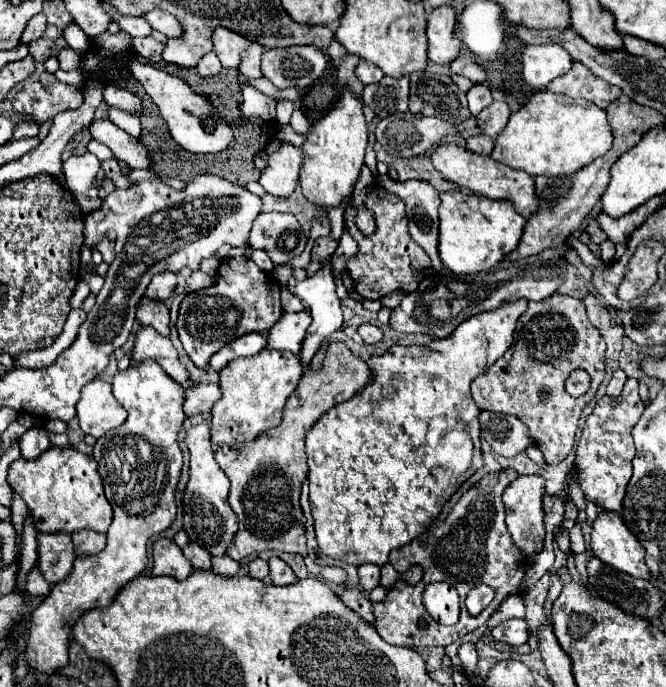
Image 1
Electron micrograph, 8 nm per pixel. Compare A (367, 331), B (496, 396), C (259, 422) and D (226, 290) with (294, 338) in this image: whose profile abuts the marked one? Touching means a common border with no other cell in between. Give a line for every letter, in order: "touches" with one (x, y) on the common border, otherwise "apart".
A: apart
B: apart
C: touches (282, 350)
D: touches (274, 323)

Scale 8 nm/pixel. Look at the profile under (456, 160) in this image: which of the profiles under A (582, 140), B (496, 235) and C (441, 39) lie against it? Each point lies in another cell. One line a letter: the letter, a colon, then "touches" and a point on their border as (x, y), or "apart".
A: touches (512, 166)
B: touches (497, 198)
C: apart

